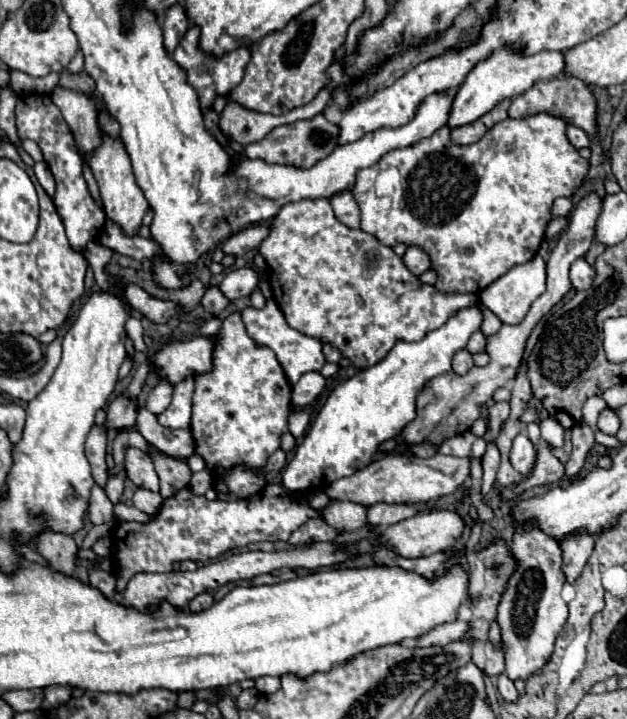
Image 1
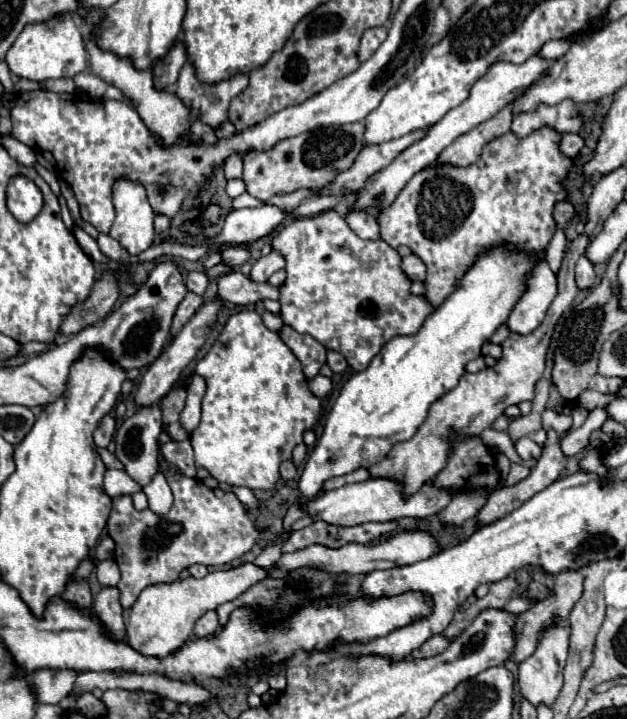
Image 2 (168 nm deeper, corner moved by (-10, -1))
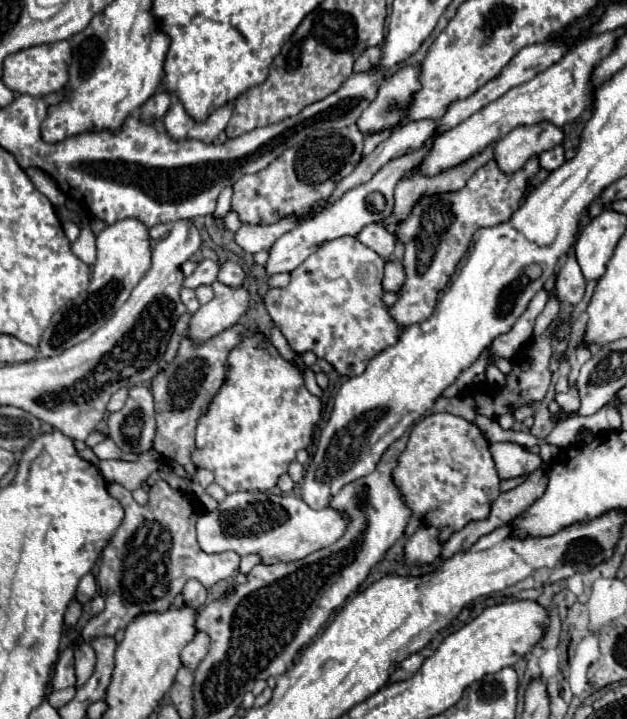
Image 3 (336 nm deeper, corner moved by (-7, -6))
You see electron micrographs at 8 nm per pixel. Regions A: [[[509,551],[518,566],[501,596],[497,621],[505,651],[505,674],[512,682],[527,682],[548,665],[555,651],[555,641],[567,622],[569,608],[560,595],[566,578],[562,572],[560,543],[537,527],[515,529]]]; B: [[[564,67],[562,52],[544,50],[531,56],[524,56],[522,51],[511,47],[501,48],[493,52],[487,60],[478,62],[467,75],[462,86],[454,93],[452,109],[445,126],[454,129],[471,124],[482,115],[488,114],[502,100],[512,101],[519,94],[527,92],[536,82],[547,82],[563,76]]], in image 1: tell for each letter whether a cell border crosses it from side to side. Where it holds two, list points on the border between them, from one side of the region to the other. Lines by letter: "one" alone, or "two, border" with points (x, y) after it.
A: one
B: one

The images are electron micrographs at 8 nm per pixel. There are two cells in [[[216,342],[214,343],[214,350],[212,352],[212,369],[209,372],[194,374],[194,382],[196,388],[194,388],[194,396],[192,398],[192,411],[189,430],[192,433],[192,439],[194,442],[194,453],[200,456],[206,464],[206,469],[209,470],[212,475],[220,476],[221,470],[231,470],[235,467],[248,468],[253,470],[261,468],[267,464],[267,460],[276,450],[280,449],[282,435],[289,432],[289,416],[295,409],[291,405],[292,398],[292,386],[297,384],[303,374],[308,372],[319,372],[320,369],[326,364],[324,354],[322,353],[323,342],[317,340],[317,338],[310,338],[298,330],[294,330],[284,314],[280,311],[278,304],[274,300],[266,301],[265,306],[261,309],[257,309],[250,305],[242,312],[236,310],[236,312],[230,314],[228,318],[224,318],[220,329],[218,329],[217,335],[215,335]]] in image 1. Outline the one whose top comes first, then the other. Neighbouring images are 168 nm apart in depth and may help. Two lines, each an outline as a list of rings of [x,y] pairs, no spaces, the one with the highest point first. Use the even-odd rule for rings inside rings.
[[[274,300],[266,301],[265,306],[257,309],[250,305],[241,312],[242,320],[244,321],[248,335],[251,336],[259,346],[268,346],[274,351],[280,362],[280,366],[286,373],[286,378],[289,384],[297,384],[303,374],[308,372],[319,372],[320,369],[326,364],[324,354],[322,353],[323,342],[317,338],[310,338],[298,330],[294,330],[284,314],[280,311],[278,304]]]
[[[237,311],[224,318],[212,352],[212,369],[194,374],[194,396],[189,430],[194,442],[194,453],[206,464],[212,475],[220,476],[221,470],[235,467],[253,470],[267,464],[267,460],[280,449],[282,435],[289,432],[289,416],[295,409],[291,405],[292,385],[274,351],[268,346],[259,346],[248,335],[241,312]]]

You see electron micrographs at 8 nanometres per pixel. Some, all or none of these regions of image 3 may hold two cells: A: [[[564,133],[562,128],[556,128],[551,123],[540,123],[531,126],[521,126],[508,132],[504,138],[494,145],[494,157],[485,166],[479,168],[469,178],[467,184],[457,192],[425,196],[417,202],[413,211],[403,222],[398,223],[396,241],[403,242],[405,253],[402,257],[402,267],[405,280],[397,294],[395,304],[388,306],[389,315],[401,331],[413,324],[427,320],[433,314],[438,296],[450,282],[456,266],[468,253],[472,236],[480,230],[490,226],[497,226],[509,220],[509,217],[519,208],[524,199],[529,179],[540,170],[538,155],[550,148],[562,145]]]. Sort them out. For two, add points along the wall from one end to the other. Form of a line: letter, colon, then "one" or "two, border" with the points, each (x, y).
A: two, border (537, 157), (533, 156), (522, 167), (512, 173), (502, 171), (493, 159)

